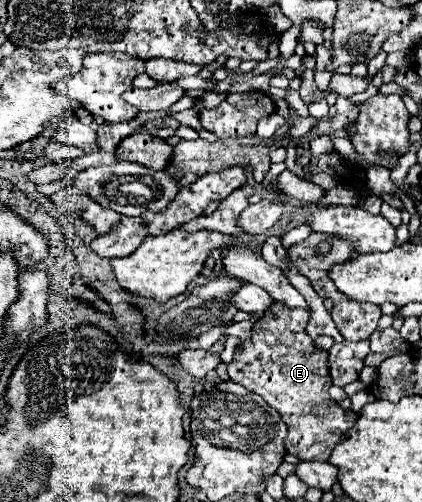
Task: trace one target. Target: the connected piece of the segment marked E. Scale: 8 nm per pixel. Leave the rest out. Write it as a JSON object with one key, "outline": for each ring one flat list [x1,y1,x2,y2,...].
{"outline":[[276,302,272,306,272,310,268,310,266,314,272,314,272,316,280,314,280,354,276,354,276,350,272,350,272,348,264,348,264,342,268,342,268,340,262,340,260,322,256,322,254,330,252,330,252,338,246,342,240,342,240,346,244,350,242,356,236,356,232,366,228,364,228,376,236,384,242,384,246,390,262,396,272,408,276,408,280,412,280,416,284,418,284,422,288,426,288,436,286,436,288,454,294,454,300,460,324,460,326,462,330,458,336,442,340,442,344,432,354,426,358,416,356,416,356,412,348,412,348,410,340,408,328,394,328,388,332,386,328,350,318,350,314,346,314,342,302,332,302,326,306,326,310,314,306,310,290,310,282,302]]}

